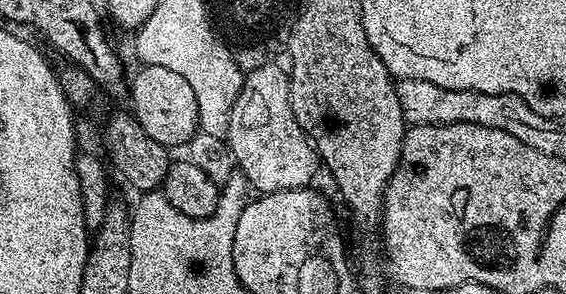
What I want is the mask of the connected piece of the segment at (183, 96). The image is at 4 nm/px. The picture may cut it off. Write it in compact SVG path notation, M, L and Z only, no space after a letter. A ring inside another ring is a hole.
M148 66L139 71L134 82L132 78L128 86L128 99L130 98L131 104L134 105L132 107L134 119L149 138L156 140L162 146L185 147L200 130L196 95L192 93L188 80L184 80L184 76L179 76L177 72L172 72L172 68Z

